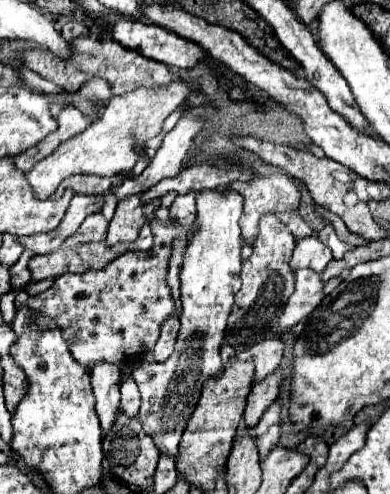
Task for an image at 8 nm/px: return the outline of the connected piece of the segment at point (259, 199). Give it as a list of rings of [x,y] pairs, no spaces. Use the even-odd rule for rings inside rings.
[[[269,174],[269,176],[257,176],[249,182],[237,180],[231,182],[229,186],[231,190],[239,192],[245,198],[241,230],[243,230],[243,240],[247,244],[251,244],[257,234],[257,222],[261,214],[297,210],[301,204],[299,182],[293,180],[291,176]]]

